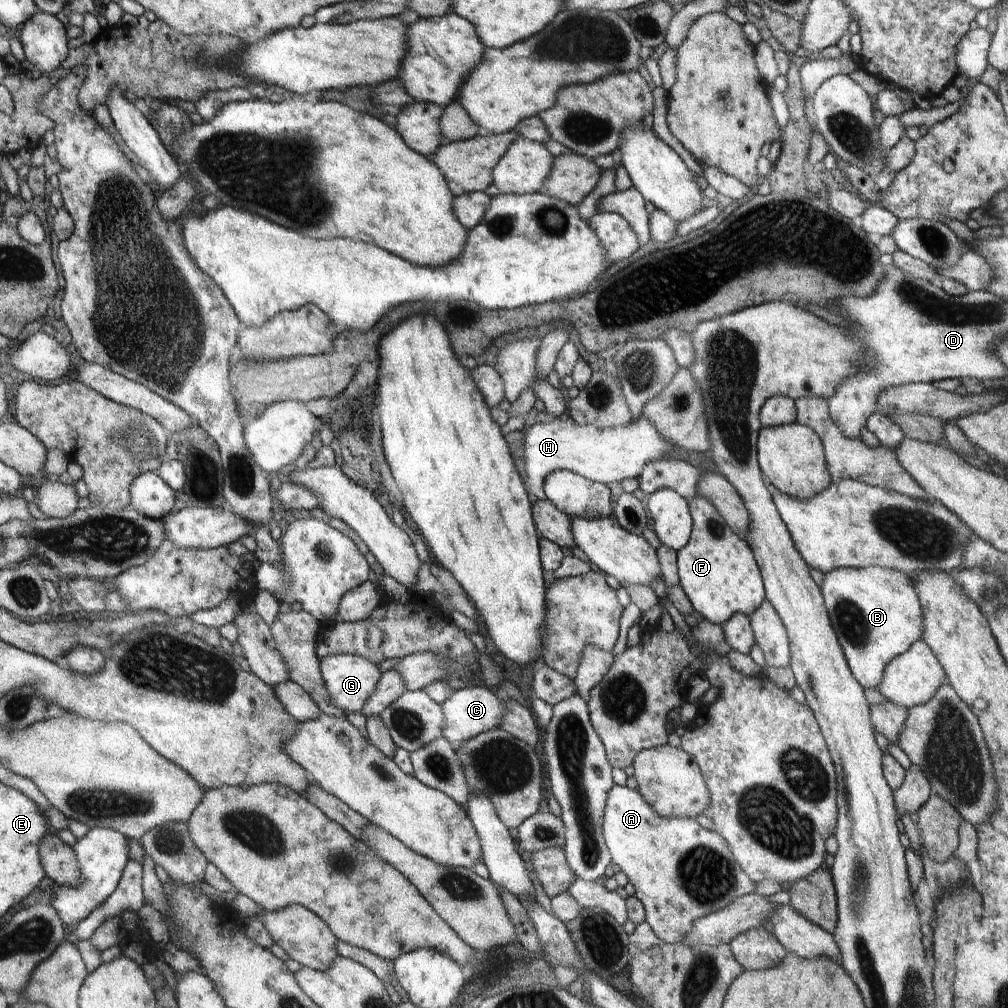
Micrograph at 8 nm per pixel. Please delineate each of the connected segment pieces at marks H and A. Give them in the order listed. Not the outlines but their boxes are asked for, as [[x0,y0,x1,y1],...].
[[521,415,673,501],[603,784,757,943]]

